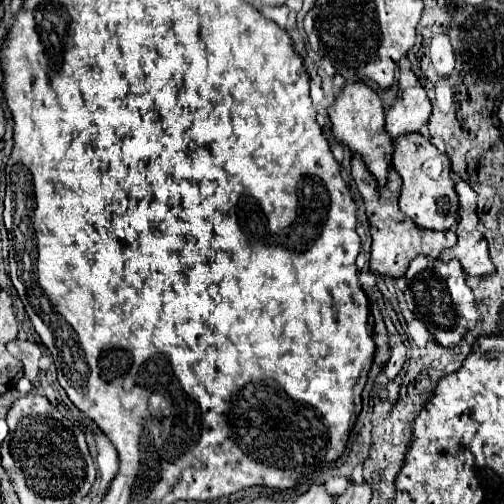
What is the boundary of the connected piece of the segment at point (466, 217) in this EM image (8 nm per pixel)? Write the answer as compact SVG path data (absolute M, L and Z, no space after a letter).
M454 177L454 189L458 193L458 243L442 251L440 259L450 261L458 259L468 275L484 277L494 271L494 265L488 255L486 239L480 227L480 219L476 215L476 201L478 193L460 177Z

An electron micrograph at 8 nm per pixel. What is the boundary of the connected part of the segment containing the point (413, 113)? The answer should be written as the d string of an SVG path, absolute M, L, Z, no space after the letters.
M402 71L398 77L398 97L386 113L386 131L392 139L420 131L428 121L430 99L412 71Z

